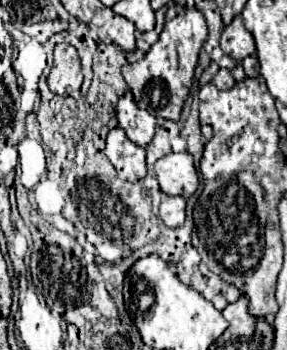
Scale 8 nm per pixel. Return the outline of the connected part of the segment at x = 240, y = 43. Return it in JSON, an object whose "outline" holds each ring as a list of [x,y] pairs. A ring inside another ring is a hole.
{"outline":[[[234,17],[234,21],[222,31],[222,39],[220,39],[220,47],[226,55],[230,55],[236,61],[242,61],[250,55],[256,53],[256,45],[252,35],[246,31],[244,23],[240,17]]]}

